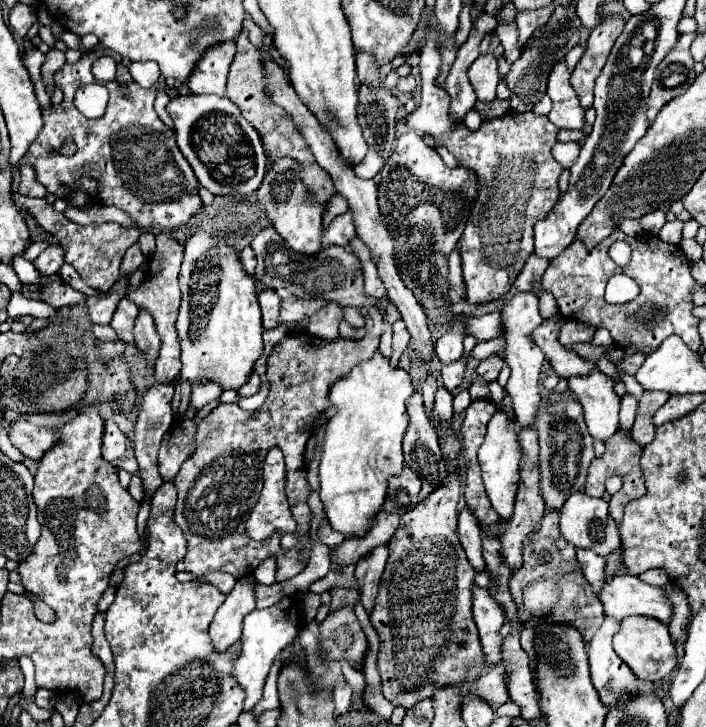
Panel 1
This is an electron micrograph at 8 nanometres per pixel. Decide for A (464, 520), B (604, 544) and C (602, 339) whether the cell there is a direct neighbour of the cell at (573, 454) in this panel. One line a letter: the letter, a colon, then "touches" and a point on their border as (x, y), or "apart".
A: apart
B: touches (569, 496)
C: apart

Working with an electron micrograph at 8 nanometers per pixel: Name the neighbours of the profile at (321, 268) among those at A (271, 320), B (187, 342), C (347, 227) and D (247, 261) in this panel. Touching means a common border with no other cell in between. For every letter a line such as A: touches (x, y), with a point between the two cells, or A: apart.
A: touches (269, 289)
B: touches (254, 285)
C: touches (335, 245)
D: touches (255, 259)

